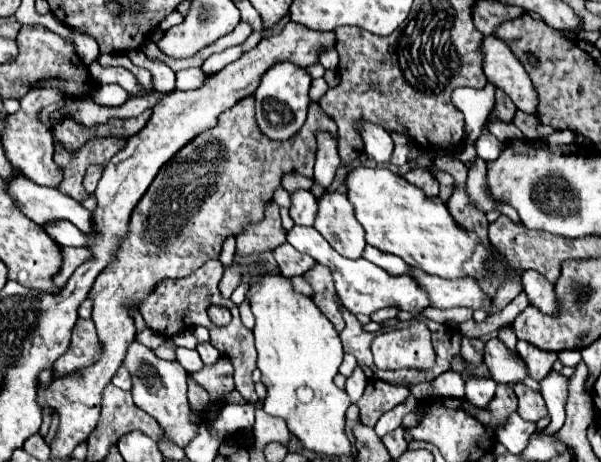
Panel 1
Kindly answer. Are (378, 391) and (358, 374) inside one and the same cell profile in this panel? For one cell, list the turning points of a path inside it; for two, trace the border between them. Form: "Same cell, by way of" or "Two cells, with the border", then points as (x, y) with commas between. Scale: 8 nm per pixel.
Two cells, with the border (357, 404), (358, 400), (360, 400), (360, 398), (362, 397), (362, 394), (364, 393), (365, 387), (367, 386), (367, 383), (369, 382), (370, 378)

